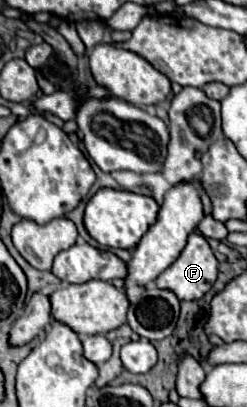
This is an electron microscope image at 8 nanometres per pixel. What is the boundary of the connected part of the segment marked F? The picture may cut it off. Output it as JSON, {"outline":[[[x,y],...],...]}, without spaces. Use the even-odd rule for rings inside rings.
{"outline":[[[191,234],[179,258],[155,280],[159,288],[169,288],[179,300],[199,300],[217,280],[217,258],[205,236]]]}

